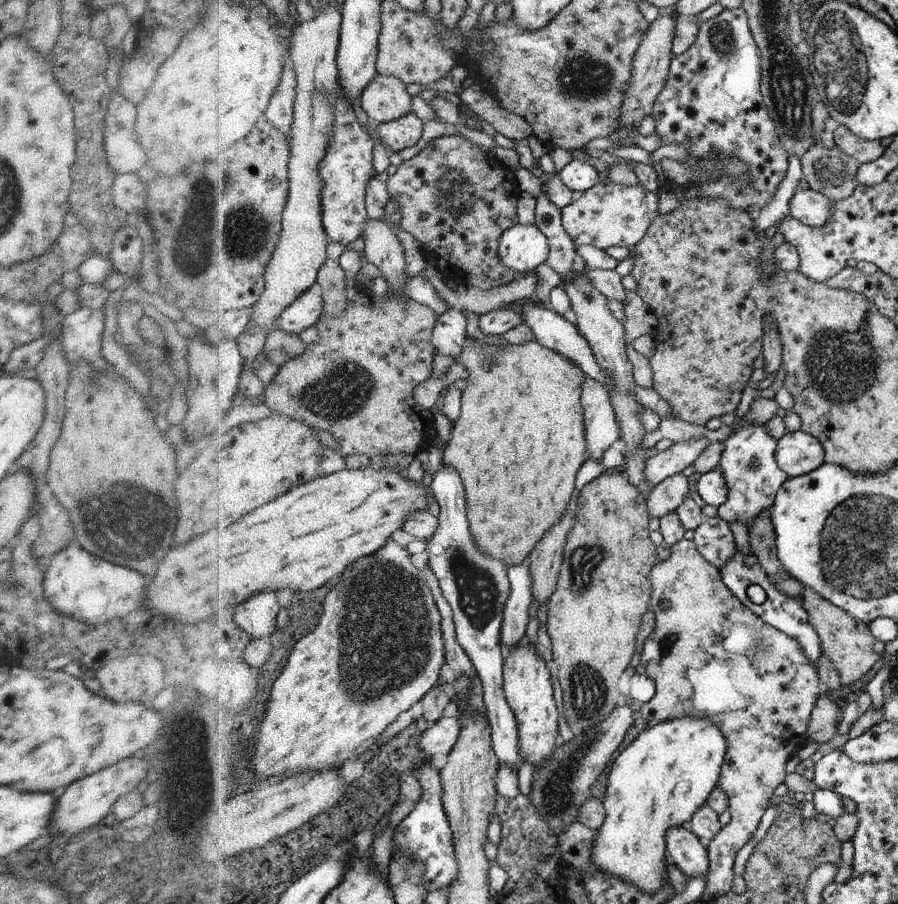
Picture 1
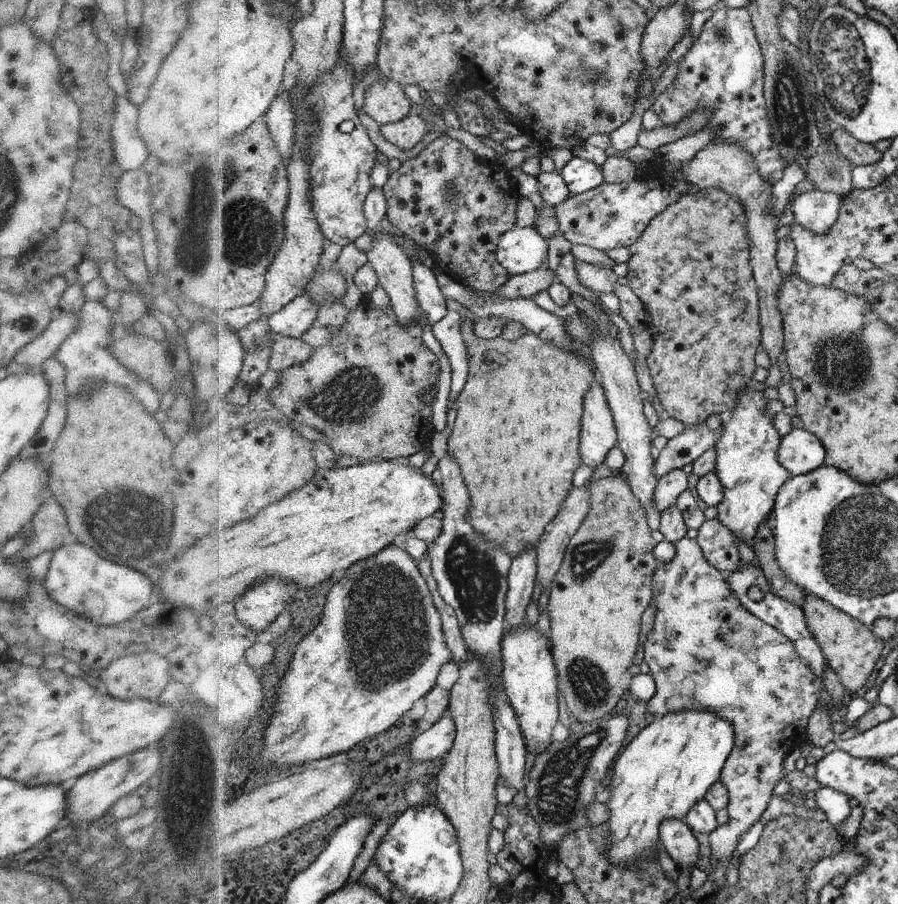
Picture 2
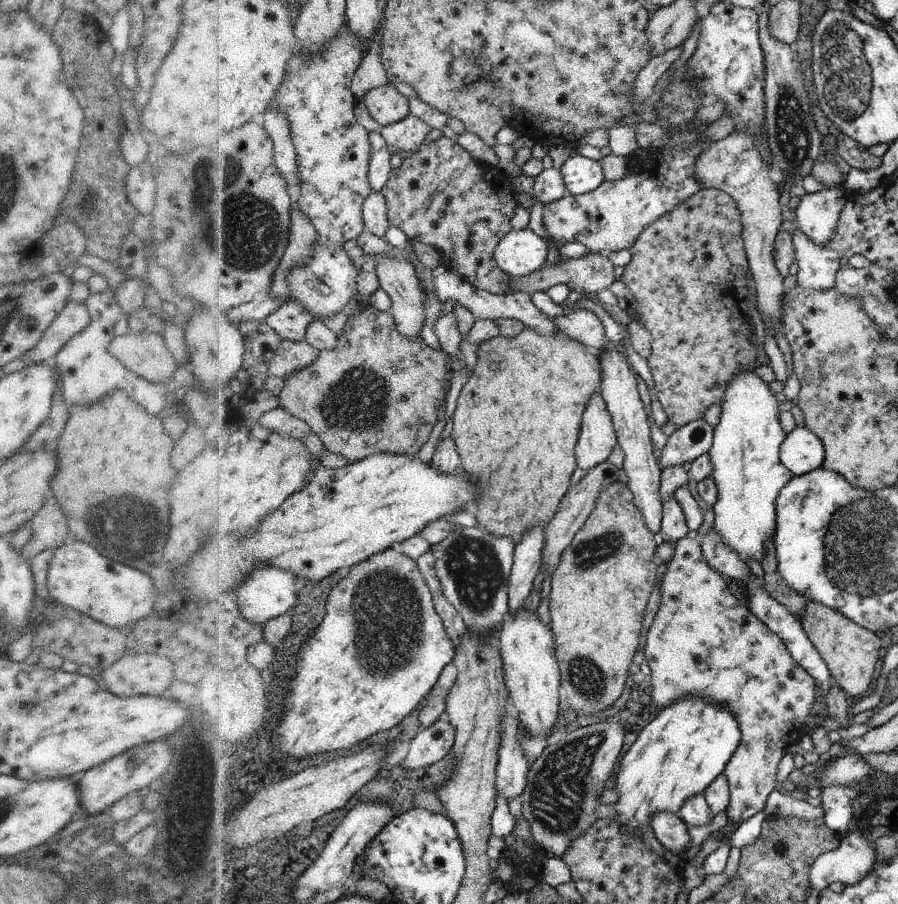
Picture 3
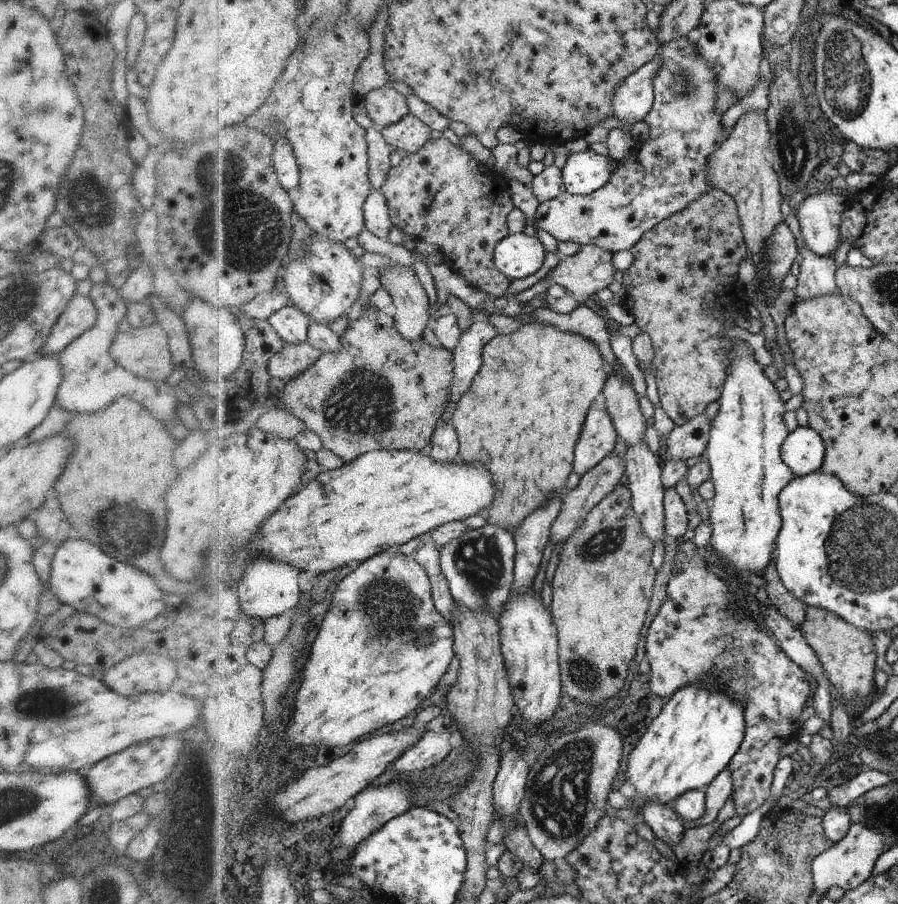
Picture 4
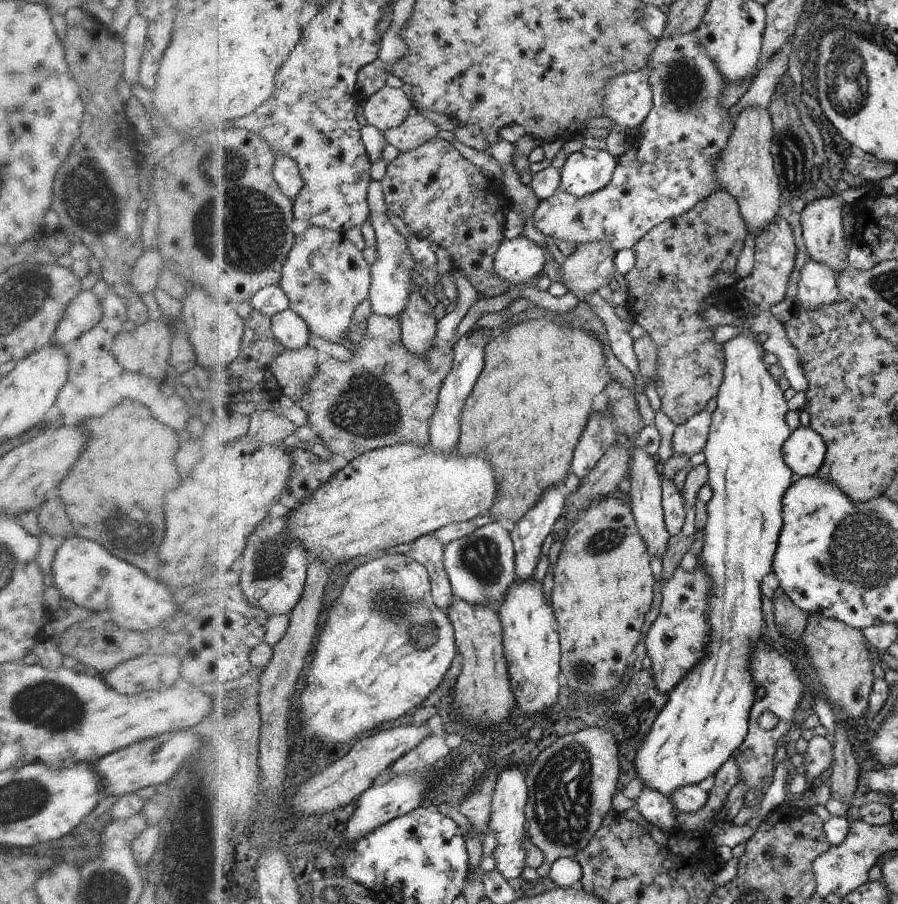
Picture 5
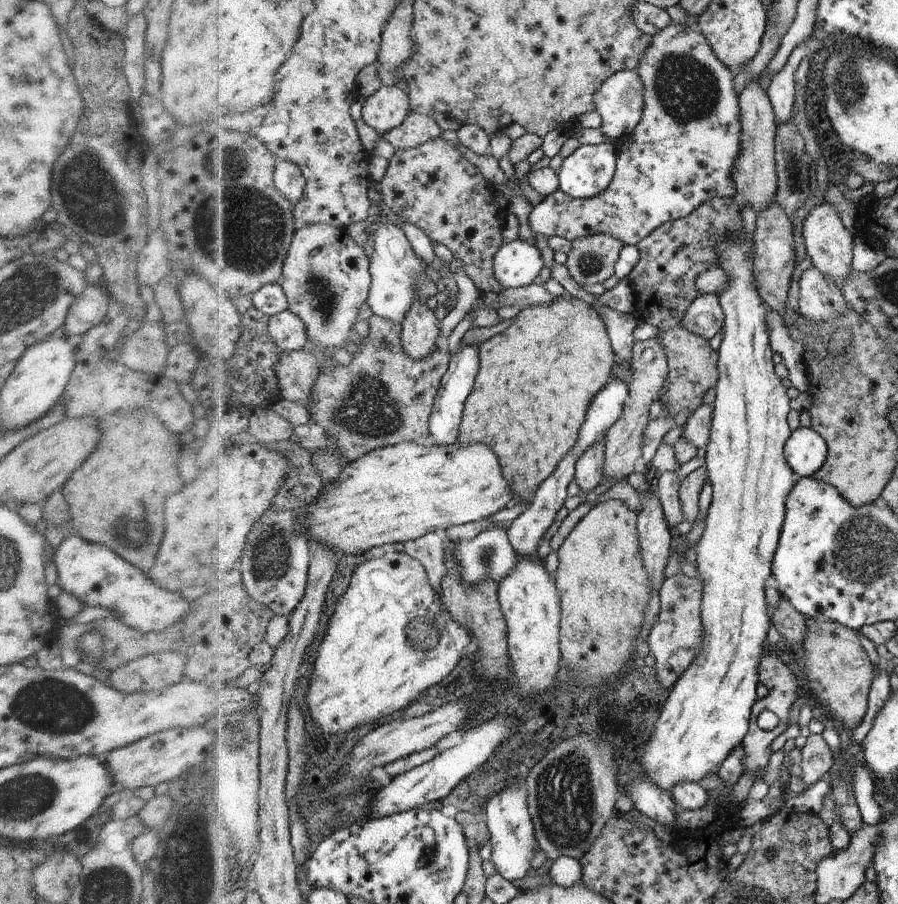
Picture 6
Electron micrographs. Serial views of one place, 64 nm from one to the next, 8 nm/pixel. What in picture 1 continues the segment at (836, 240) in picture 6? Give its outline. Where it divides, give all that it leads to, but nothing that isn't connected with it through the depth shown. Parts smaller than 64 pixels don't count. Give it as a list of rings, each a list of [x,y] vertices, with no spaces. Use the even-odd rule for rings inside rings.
[[[810,188],[798,190],[789,200],[789,214],[802,224],[817,227],[828,220],[833,202]]]

